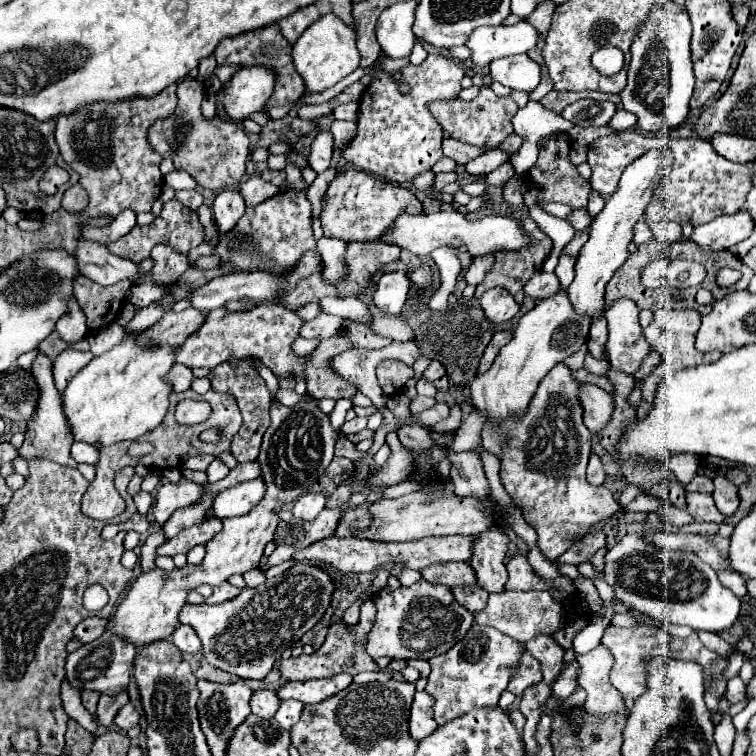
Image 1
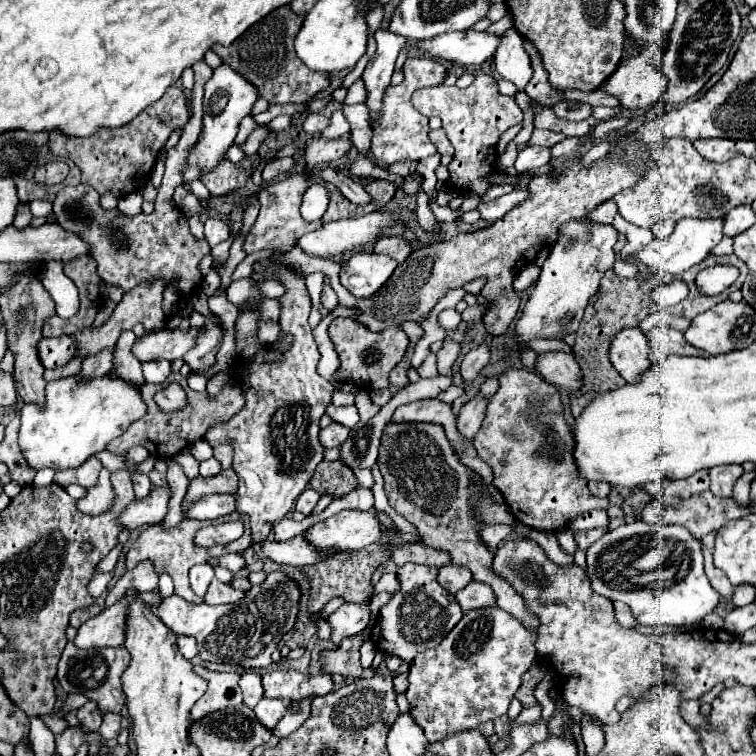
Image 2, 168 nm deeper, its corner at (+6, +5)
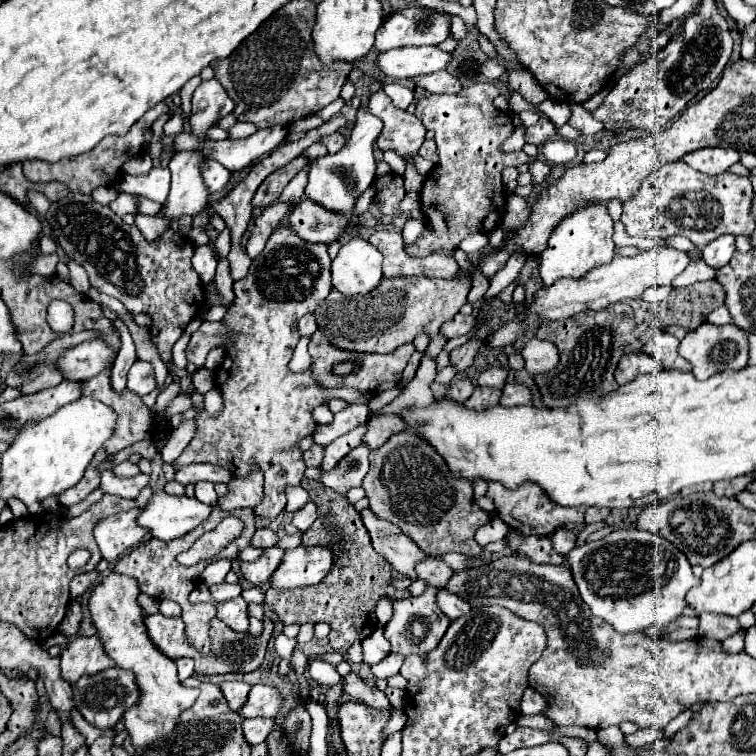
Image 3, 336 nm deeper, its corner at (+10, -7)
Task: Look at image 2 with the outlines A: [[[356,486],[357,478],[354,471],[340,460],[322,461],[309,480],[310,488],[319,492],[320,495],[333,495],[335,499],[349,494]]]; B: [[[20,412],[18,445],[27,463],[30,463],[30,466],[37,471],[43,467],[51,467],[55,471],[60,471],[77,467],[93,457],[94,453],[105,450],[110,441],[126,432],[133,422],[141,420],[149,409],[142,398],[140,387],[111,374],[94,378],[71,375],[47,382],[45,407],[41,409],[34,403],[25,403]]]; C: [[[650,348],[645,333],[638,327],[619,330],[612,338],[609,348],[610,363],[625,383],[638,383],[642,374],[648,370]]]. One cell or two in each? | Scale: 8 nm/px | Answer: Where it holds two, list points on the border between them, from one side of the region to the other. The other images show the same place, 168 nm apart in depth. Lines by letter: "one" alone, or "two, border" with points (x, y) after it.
A: one
B: one
C: one

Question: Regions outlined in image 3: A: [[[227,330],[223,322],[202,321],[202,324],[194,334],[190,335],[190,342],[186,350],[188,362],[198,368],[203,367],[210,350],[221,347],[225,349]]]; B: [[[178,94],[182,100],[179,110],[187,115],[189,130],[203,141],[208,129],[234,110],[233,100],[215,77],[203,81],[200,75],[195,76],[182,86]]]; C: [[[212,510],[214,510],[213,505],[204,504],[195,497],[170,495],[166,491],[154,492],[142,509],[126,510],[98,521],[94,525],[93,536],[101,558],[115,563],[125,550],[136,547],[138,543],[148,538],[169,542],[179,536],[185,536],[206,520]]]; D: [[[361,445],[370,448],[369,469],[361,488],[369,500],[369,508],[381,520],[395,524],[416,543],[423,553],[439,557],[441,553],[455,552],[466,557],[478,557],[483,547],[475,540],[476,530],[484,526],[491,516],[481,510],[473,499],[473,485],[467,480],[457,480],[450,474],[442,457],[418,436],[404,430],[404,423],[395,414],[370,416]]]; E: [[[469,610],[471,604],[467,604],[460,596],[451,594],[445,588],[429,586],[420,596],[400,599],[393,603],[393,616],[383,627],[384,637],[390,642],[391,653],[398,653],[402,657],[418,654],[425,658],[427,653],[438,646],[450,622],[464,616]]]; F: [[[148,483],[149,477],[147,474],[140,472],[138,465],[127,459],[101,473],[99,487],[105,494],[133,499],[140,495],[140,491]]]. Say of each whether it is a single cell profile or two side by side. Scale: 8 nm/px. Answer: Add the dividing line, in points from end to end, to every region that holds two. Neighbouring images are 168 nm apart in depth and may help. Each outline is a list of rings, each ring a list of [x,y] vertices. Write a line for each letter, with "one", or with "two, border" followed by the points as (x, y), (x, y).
A: one
B: two, border (203, 81), (193, 90), (190, 111), (186, 114)
C: two, border (141, 509), (135, 518), (136, 522), (146, 530), (148, 537)
D: two, border (403, 430), (394, 433), (380, 447), (371, 451)
E: two, border (438, 589), (435, 596), (435, 604), (451, 620)
F: two, border (109, 469), (123, 477), (130, 477), (140, 472)

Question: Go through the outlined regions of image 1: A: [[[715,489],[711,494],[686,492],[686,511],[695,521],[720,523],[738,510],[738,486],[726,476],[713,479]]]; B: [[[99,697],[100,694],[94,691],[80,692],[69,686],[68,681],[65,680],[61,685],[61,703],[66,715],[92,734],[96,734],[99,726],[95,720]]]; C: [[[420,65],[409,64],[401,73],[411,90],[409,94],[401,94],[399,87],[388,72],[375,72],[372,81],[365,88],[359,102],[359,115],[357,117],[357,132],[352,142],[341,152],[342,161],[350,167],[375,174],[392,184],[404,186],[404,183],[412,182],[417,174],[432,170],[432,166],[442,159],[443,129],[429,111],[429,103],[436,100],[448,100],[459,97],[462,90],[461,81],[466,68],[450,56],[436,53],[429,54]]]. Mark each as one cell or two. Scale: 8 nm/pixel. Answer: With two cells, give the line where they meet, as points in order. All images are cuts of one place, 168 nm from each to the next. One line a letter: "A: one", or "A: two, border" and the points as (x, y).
A: two, border (711, 494), (715, 506), (725, 518)
B: two, border (81, 692), (81, 704), (94, 716)
C: one

